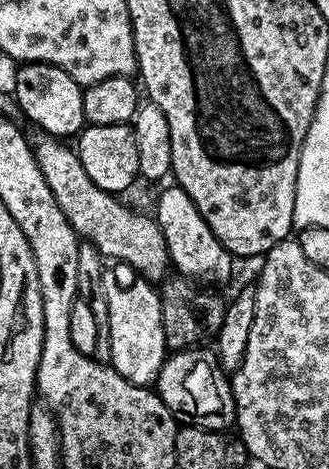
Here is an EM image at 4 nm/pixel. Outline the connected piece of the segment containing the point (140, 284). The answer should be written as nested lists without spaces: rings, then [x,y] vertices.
[[[111,277],[104,278],[105,297],[109,301],[109,337],[111,338],[111,362],[121,377],[140,385],[154,384],[159,370],[169,352],[167,338],[161,325],[161,301],[158,290],[146,279],[136,278],[135,283],[122,287]]]

